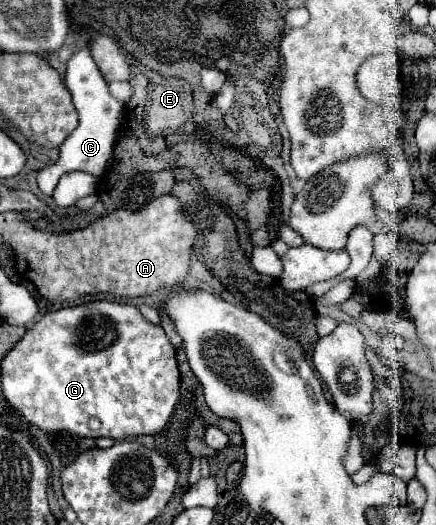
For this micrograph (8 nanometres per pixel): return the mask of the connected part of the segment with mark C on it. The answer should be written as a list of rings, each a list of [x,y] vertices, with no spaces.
[[[82,48],[80,52],[72,54],[72,58],[68,60],[64,84],[72,94],[72,102],[74,102],[74,106],[80,114],[80,124],[68,136],[68,140],[62,144],[60,160],[54,166],[46,166],[46,168],[38,170],[36,182],[38,182],[38,188],[46,196],[52,196],[52,192],[54,192],[62,174],[68,174],[68,172],[74,172],[74,170],[82,170],[82,172],[88,172],[92,176],[102,176],[104,174],[104,170],[108,168],[108,162],[112,160],[116,130],[118,130],[118,126],[124,118],[124,110],[126,110],[126,106],[122,102],[118,102],[108,92],[108,84],[102,78],[102,74],[98,72],[98,66],[94,64],[88,48]]]

